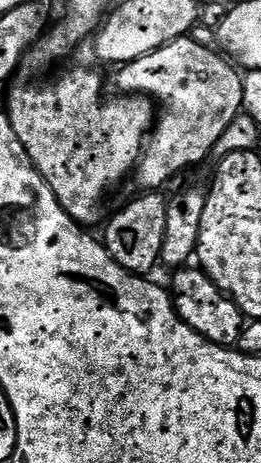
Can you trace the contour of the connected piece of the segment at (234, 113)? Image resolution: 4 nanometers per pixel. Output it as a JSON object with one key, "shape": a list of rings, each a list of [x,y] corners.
{"shape":[[[187,35],[173,40],[132,64],[118,70],[117,89],[126,95],[148,96],[164,105],[159,112],[134,179],[140,188],[156,191],[172,177],[203,163],[216,141],[244,109],[244,78],[241,70],[223,54],[206,47]]]}

